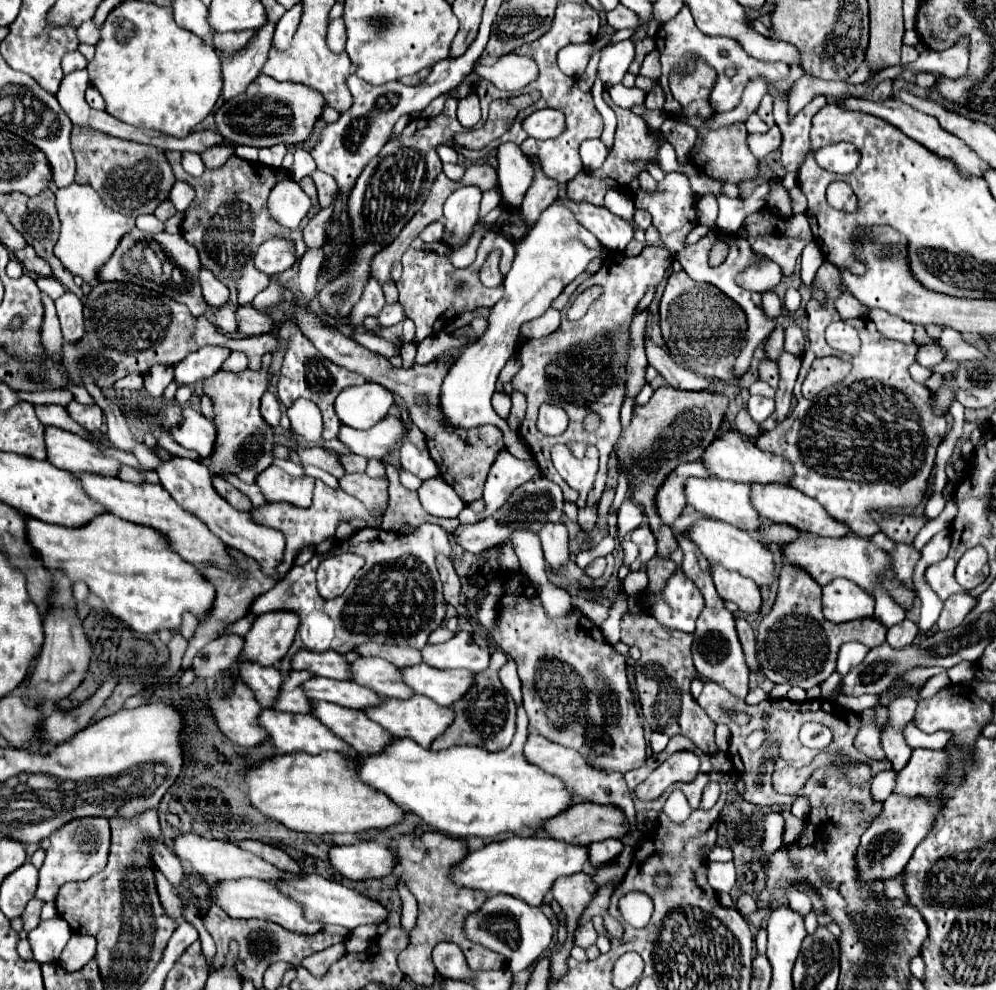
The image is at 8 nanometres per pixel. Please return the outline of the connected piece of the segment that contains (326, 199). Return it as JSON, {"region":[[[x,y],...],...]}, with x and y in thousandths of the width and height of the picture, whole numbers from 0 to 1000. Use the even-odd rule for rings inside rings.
{"region":[[[315,173],[311,179],[313,179],[313,183],[315,183],[317,191],[319,191],[321,209],[329,209],[329,207],[333,205],[333,197],[339,193],[337,183],[335,183],[331,177],[323,175],[323,173]]]}

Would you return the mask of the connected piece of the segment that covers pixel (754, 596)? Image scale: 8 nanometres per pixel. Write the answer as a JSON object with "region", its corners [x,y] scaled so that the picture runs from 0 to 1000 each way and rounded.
{"region":[[[725,573],[715,575],[715,585],[717,585],[721,601],[725,605],[737,607],[745,619],[753,621],[753,619],[763,617],[765,599],[763,599],[763,593],[755,585],[749,585],[741,579],[735,579]]]}

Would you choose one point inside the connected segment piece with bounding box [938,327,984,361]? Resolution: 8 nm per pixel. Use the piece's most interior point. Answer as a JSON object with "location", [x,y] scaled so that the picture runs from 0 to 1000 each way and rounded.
{"location":[959,352]}

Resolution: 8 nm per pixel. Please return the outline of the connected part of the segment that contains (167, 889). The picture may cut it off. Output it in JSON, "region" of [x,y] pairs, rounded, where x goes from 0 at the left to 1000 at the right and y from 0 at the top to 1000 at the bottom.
{"region":[[[155,876],[155,888],[157,888],[159,906],[161,906],[161,912],[167,920],[167,924],[171,924],[171,928],[177,928],[177,932],[181,932],[183,930],[183,912],[181,912],[179,904],[175,904],[175,896],[171,896],[171,890],[163,884],[163,880],[159,880],[159,876]]]}

